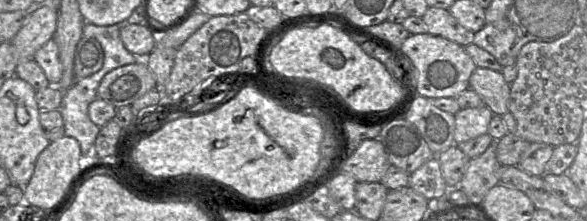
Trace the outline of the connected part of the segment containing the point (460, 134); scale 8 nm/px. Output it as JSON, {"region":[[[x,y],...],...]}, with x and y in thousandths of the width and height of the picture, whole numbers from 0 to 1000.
{"region":[[[828,475],[784,493],[773,516],[773,647],[780,652],[831,602],[840,511]]]}

